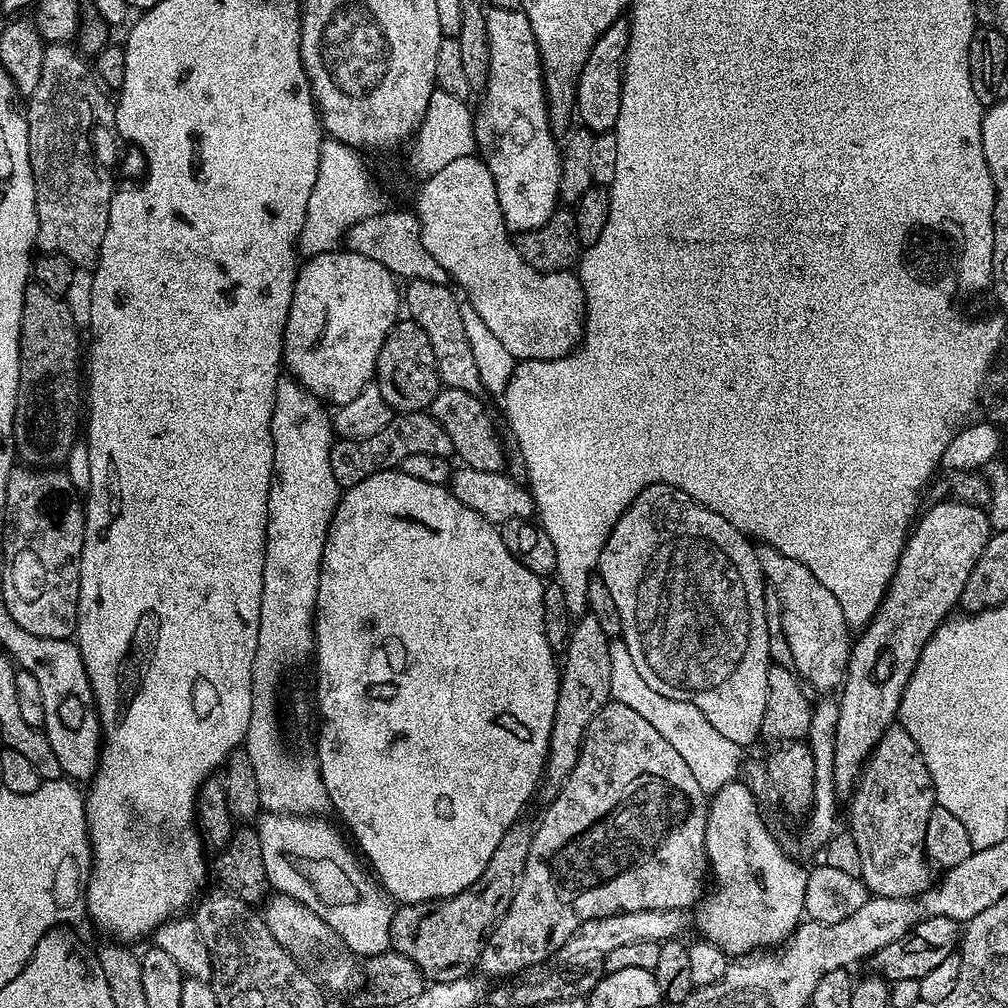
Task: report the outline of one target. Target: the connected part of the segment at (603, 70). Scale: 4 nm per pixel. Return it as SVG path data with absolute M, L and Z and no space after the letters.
M615 20L608 29L594 42L586 66L576 79L576 111L579 123L593 134L611 133L618 122L618 106L622 98L622 78L624 70L622 61L628 45L628 20Z

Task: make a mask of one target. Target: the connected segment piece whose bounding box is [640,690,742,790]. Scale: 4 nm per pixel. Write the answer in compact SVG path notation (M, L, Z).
M654 690L648 692L648 708L640 708L640 714L650 726L654 726L654 730L658 730L658 734L662 734L662 738L666 738L666 742L670 742L670 746L674 746L674 750L678 750L678 754L682 754L686 766L690 766L690 774L698 778L704 789L715 790L739 777L736 775L740 772L741 745L730 742L730 738L724 738L714 726L710 726L706 714L698 710L698 706L668 698Z

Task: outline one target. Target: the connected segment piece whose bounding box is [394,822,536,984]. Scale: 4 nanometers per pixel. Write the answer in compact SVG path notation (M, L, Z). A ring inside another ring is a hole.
M517 822L506 830L502 842L498 844L498 850L494 852L486 870L472 887L448 896L445 900L426 900L420 904L404 904L397 907L394 912L394 948L401 952L418 970L422 970L425 981L441 984L442 982L454 982L463 980L469 975L471 968L475 969L480 962L480 955L484 949L484 941L488 939L488 933L496 927L500 917L508 912L510 902L522 882L522 874L526 866L526 858L530 854L530 842L536 833L535 827L530 823Z

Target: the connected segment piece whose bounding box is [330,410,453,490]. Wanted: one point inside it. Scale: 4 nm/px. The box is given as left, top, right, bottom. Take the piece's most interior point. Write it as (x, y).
(351, 461)

